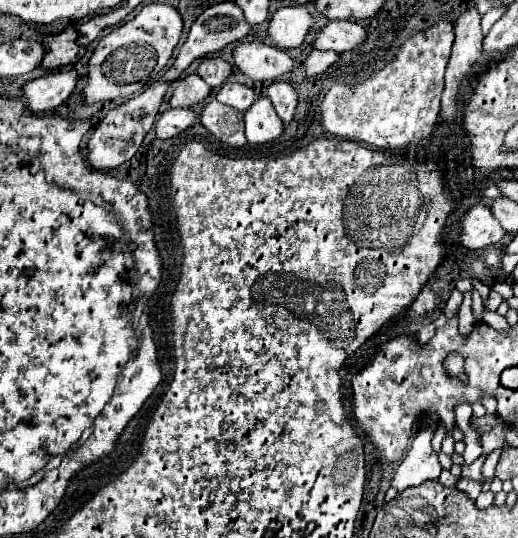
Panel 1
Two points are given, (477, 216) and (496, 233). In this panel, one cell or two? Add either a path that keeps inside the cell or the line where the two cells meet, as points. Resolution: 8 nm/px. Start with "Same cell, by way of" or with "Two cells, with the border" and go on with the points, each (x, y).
Same cell, by way of (488, 224)

